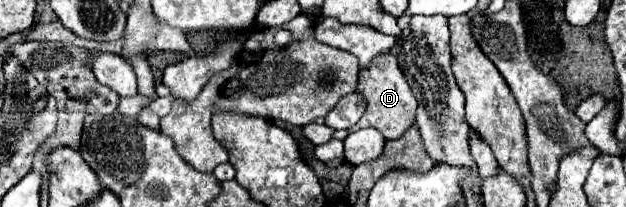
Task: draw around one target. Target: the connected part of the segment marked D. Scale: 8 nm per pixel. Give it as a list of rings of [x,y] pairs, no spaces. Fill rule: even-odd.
[[[385,54],[385,56],[375,58],[371,62],[371,66],[367,68],[367,72],[363,70],[359,74],[357,90],[367,100],[367,110],[365,110],[363,118],[353,126],[353,130],[361,130],[361,128],[371,126],[371,128],[377,128],[387,140],[395,140],[395,138],[403,136],[407,132],[407,128],[411,128],[415,124],[417,100],[415,100],[413,92],[411,92],[407,80],[403,78],[393,54]]]

